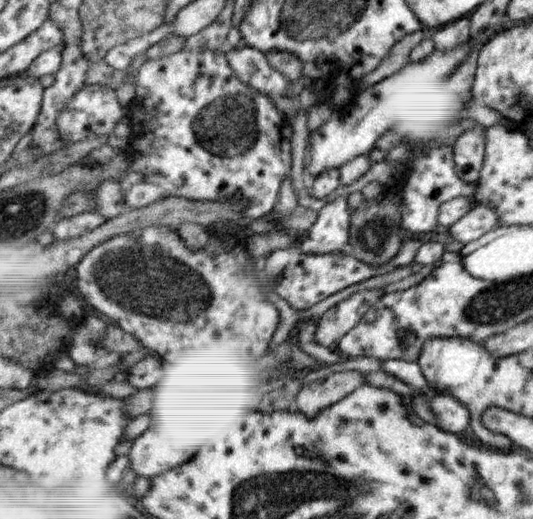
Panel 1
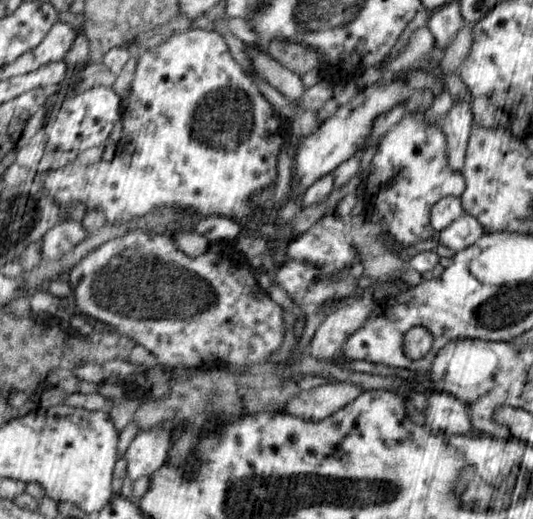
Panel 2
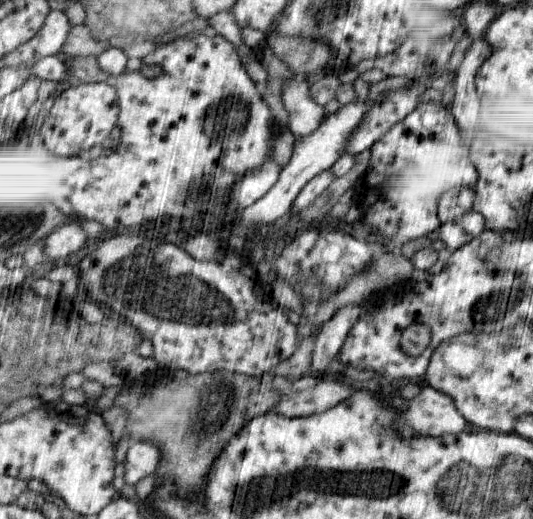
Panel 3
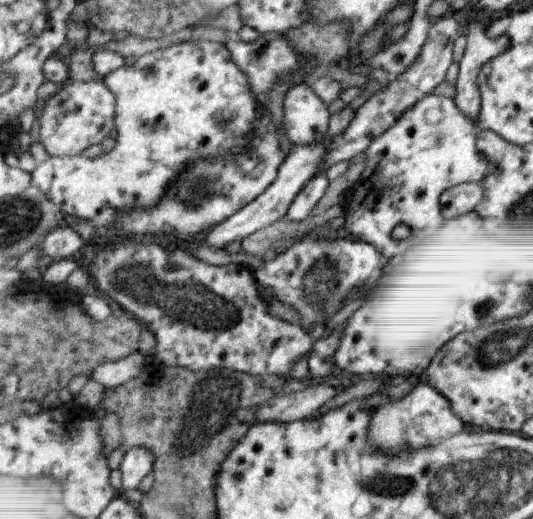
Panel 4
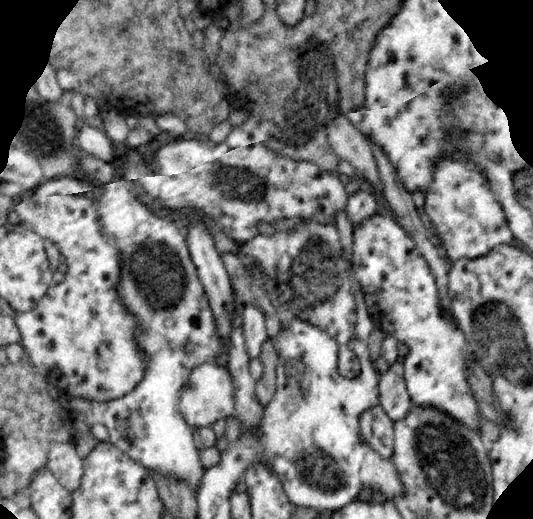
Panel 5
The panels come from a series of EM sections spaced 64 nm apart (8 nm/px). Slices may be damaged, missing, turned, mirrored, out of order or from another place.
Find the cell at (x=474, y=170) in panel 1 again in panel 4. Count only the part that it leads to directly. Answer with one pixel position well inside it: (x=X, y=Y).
(x=480, y=49)

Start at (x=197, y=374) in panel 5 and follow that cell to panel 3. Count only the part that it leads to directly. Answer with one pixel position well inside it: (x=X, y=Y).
(x=305, y=116)

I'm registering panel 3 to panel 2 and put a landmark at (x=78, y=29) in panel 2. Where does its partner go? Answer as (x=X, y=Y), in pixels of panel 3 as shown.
(x=75, y=21)

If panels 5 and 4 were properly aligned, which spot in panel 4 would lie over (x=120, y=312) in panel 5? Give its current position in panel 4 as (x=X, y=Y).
(x=186, y=141)

